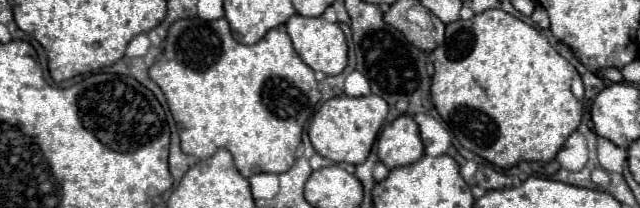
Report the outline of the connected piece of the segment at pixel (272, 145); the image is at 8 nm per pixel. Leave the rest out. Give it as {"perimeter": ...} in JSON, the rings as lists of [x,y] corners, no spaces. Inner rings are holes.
{"perimeter":[[[199,17],[175,21],[167,31],[161,57],[149,69],[149,77],[167,97],[167,105],[179,129],[181,151],[197,159],[207,159],[223,147],[233,155],[235,167],[243,177],[263,171],[285,173],[295,163],[303,125],[321,99],[313,69],[301,61],[283,29],[271,29],[255,45],[241,45],[233,39],[229,23],[223,17],[215,21],[203,21]]]}

